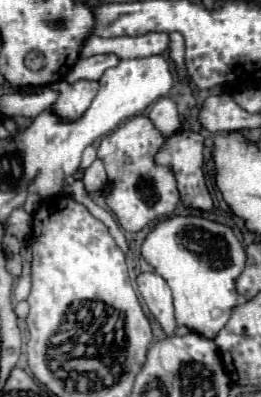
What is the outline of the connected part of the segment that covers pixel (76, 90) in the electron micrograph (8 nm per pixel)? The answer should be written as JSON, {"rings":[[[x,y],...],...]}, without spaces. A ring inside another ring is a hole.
{"rings":[[[75,81],[75,83],[53,83],[53,89],[59,91],[59,99],[53,103],[53,111],[57,115],[61,115],[67,121],[79,119],[91,105],[93,97],[99,91],[99,83],[97,81]]]}

